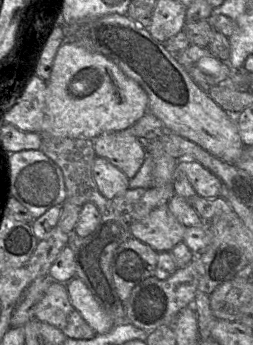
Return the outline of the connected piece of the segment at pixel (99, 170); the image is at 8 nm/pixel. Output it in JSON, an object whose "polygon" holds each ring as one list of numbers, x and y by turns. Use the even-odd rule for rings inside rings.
{"polygon":[[95,157,92,174,99,192,109,200,130,188,129,178,102,157]]}

